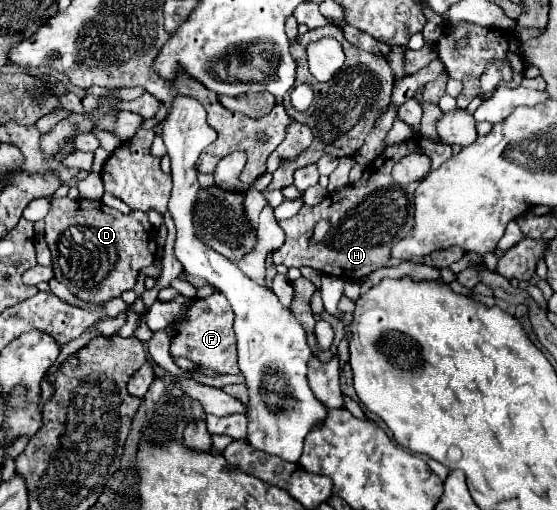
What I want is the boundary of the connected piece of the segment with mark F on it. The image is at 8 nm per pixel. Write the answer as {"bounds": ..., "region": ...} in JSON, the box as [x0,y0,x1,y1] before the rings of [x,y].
{"bounds":[170,292,240,374],"region":[[[214,292],[208,298],[192,298],[188,302],[188,310],[184,316],[172,322],[176,336],[170,344],[172,358],[188,358],[194,364],[208,368],[216,374],[240,374],[236,364],[236,346],[234,346],[234,330],[232,330],[232,306],[222,296],[222,292]]]}

